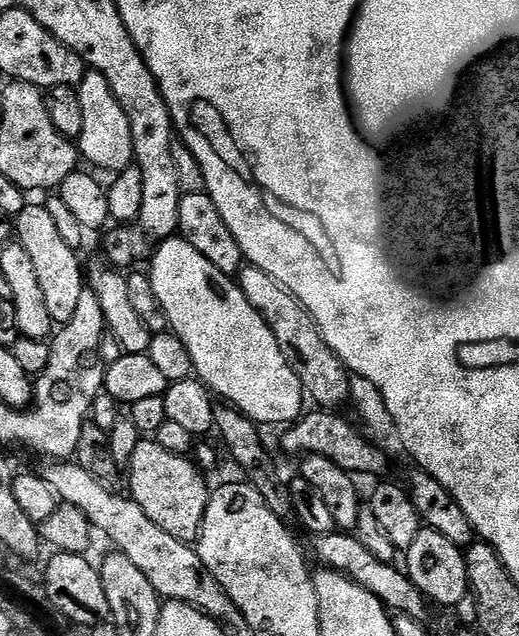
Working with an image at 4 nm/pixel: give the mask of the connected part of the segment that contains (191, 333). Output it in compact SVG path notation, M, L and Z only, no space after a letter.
M179 235L161 240L155 251L151 256L152 265L148 269L151 288L154 289L154 297L158 297L158 305L166 313L172 334L180 338L182 345L186 345L186 353L190 353L195 378L213 396L220 398L221 395L225 404L238 408L257 425L295 423L306 411L304 387L298 381L294 369L290 369L286 357L282 357L282 349L278 349L278 341L274 341L270 325L266 325L260 312L254 309L254 305L250 305L250 301L246 301L239 282L214 269L214 265L210 265L210 261L206 261L206 257L202 257L194 245Z

